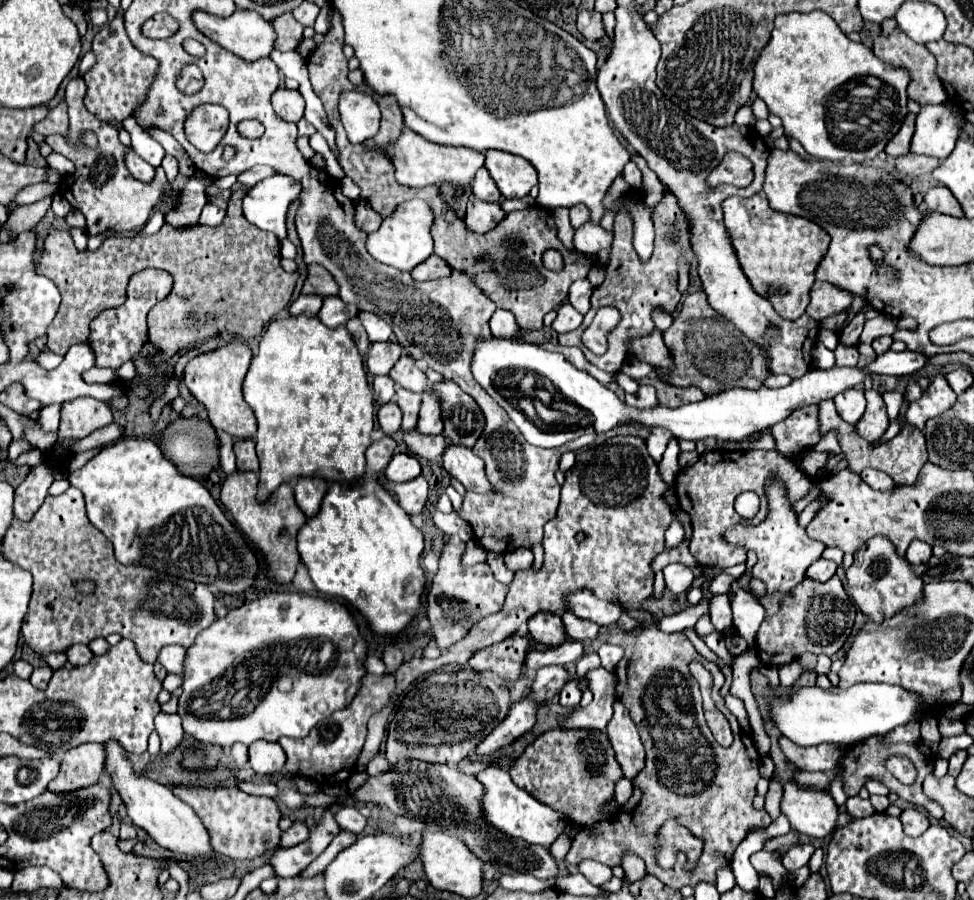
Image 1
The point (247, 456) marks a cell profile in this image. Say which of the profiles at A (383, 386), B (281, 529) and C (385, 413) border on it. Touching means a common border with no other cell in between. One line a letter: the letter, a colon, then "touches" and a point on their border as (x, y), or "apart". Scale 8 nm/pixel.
A: apart
B: touches (247, 470)
C: apart

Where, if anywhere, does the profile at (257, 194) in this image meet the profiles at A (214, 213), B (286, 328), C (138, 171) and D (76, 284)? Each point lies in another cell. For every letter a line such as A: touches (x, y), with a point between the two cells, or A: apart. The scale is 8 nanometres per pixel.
A: apart
B: apart
C: apart
D: touches (253, 223)

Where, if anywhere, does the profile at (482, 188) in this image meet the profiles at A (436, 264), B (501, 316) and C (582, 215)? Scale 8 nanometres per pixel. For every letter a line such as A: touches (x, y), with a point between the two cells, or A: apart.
A: apart
B: apart
C: apart

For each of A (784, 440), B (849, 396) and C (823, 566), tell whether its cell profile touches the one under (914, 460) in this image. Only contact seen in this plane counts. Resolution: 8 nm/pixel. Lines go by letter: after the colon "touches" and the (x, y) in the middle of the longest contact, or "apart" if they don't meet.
A: touches (819, 420)
B: touches (840, 415)
C: apart

